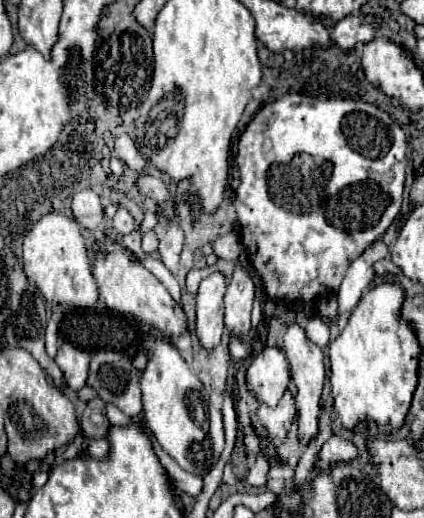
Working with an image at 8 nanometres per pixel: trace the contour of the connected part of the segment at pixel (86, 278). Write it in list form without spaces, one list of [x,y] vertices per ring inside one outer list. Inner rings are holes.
[[[49,212],[41,216],[27,232],[23,238],[23,272],[25,276],[41,290],[47,302],[57,302],[64,307],[87,309],[93,308],[97,304],[97,284],[91,274],[91,264],[89,264],[89,252],[83,242],[81,230],[75,220],[63,216],[61,212]]]

